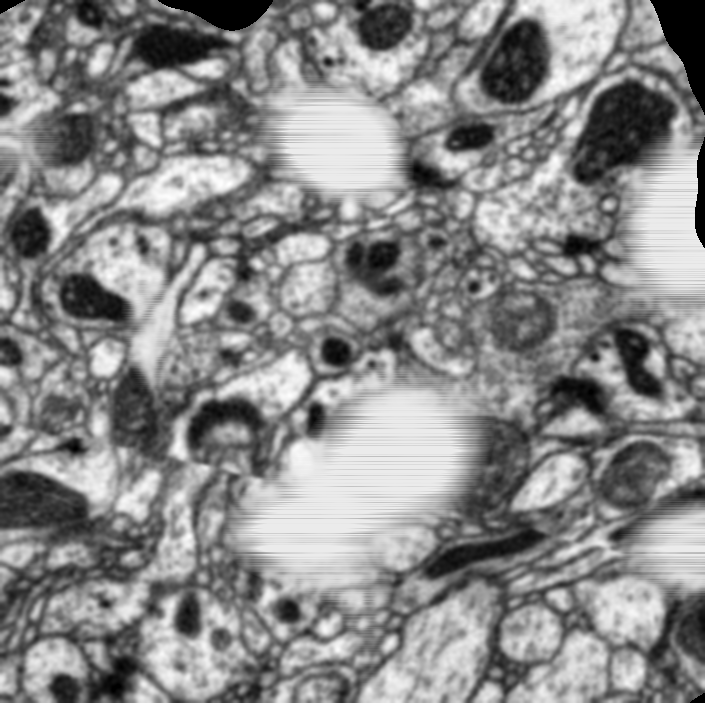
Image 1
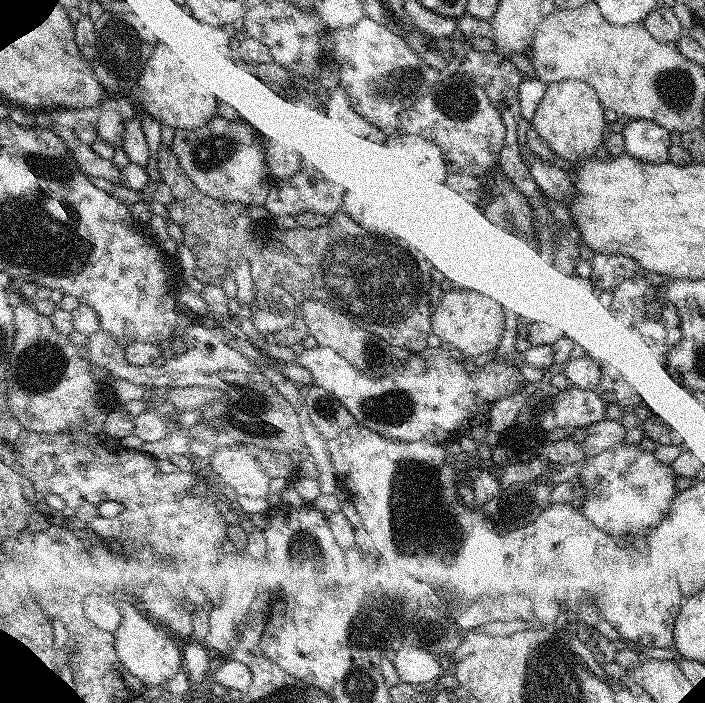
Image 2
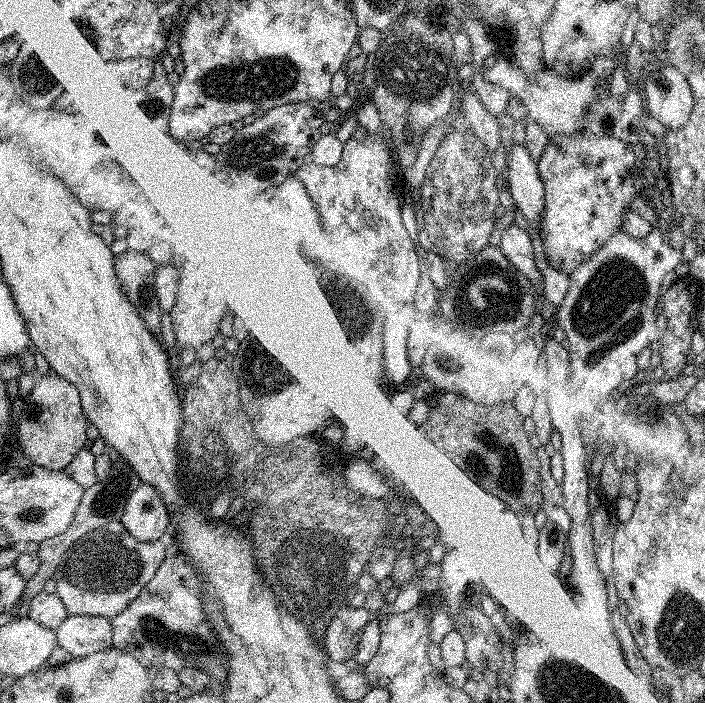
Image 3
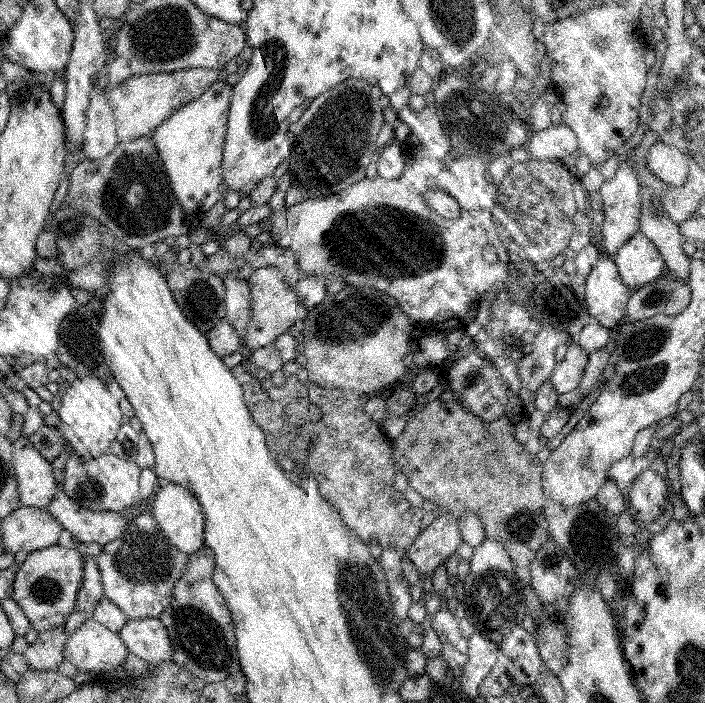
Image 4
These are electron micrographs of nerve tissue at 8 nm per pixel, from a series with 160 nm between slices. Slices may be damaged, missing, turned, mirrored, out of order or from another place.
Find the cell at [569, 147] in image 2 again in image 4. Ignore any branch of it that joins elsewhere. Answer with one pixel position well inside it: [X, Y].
[91, 415]

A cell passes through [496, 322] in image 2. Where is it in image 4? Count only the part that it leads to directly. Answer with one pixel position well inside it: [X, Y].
[278, 309]

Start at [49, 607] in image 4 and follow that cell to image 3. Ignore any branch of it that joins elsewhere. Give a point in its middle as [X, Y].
[1, 591]

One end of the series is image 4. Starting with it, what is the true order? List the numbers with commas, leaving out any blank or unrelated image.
4, 3, 1, 2

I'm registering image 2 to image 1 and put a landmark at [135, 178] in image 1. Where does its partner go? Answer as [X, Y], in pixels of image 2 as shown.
[233, 649]

